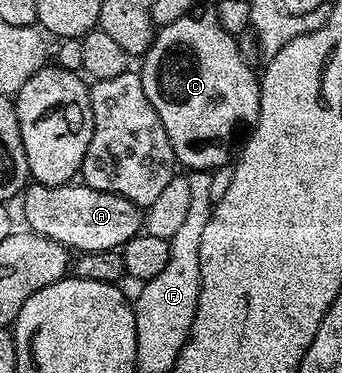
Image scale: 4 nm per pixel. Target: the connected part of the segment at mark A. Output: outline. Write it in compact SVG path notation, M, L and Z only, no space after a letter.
M31 182L22 193L22 200L23 216L30 231L79 254L122 249L134 236L140 235L143 228L144 209L129 202L129 198L93 190L82 182L62 184L56 188Z

